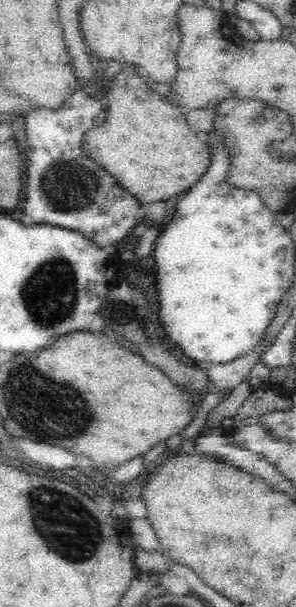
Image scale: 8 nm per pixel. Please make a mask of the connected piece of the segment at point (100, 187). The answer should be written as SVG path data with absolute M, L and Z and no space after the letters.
M75 92L65 104L57 110L39 108L27 112L27 146L29 146L29 166L27 166L27 198L23 212L33 222L33 225L53 225L64 229L74 230L85 234L101 248L107 245L115 245L125 238L131 228L137 225L137 212L140 204L135 197L129 196L123 187L115 183L115 179L97 167L93 159L85 157L81 153L81 142L89 130L95 130L105 120L105 102L95 100L95 94L91 98L91 92Z

